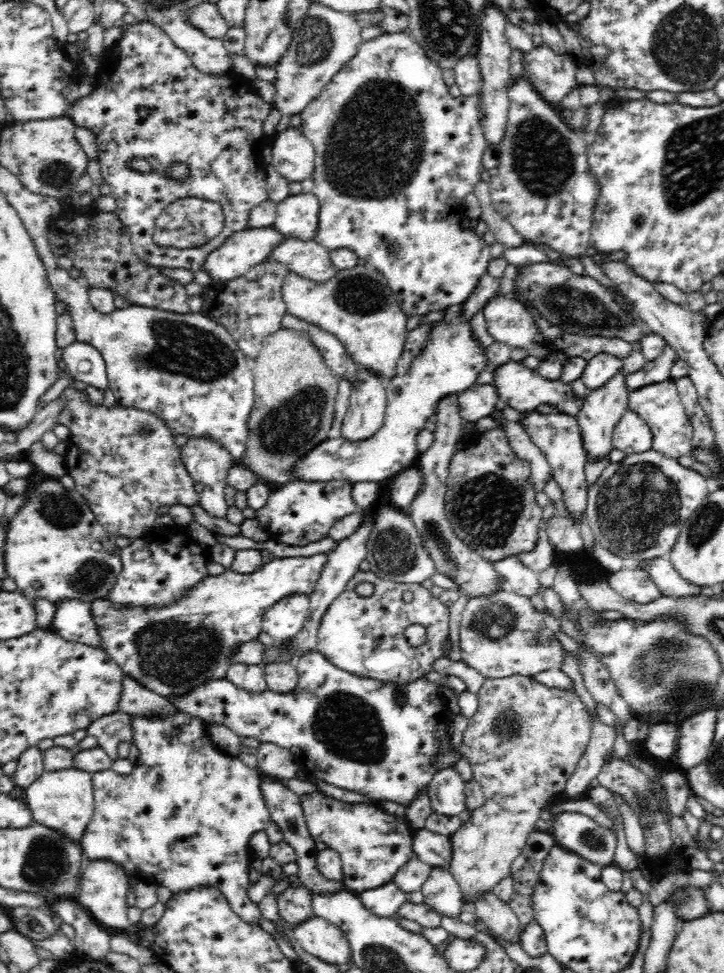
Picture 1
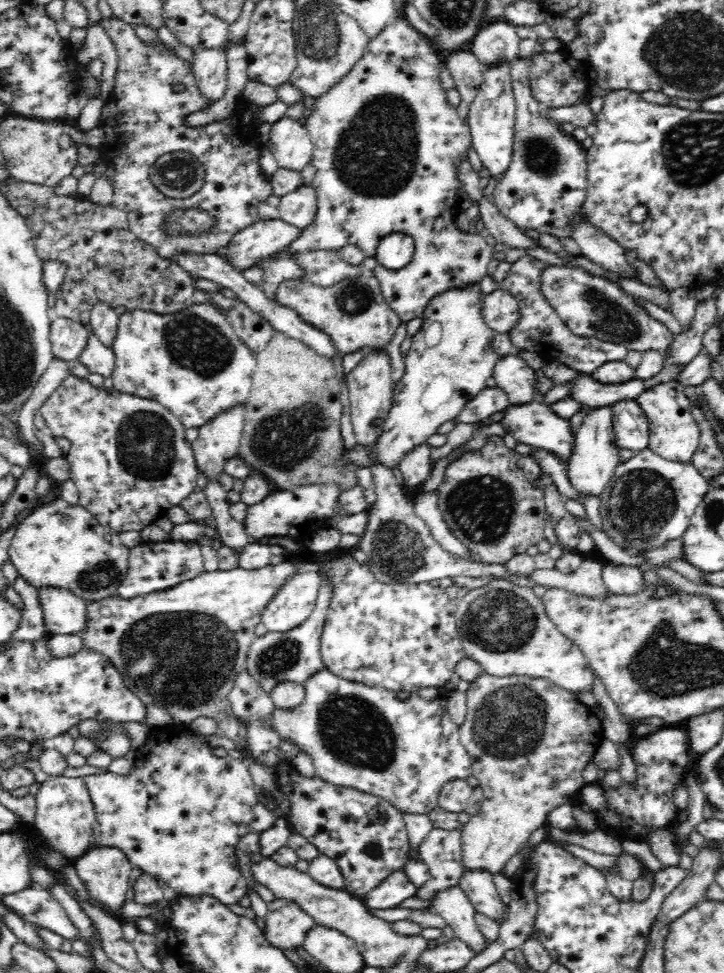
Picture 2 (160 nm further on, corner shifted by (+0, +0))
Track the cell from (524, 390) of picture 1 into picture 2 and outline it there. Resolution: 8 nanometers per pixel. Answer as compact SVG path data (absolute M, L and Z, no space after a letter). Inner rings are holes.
M518 355L502 356L494 368L493 378L508 395L511 405L535 401L536 374Z

